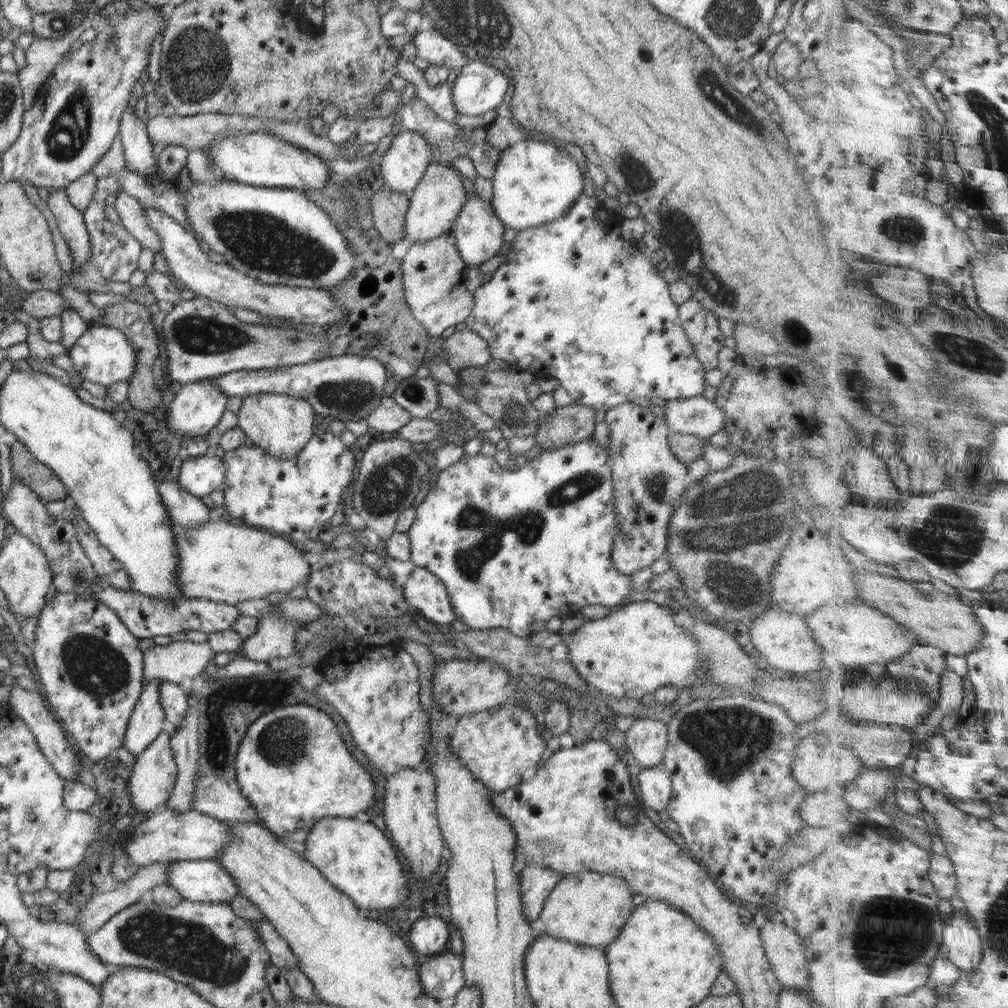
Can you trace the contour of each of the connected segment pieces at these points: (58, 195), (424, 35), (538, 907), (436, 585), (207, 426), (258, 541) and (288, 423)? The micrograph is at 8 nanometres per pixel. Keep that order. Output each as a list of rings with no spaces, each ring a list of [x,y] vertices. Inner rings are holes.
[[[65,188],[52,189],[49,200],[44,202],[54,214],[58,228],[62,233],[73,258],[72,268],[88,264],[90,258],[89,234],[84,224],[83,213],[66,197]]]
[[[435,28],[420,31],[419,33],[413,39],[417,51],[416,56],[424,58],[430,65],[444,65],[450,69],[461,69],[473,58],[462,53]]]
[[[526,865],[520,872],[522,886],[522,911],[527,920],[536,920],[554,886],[566,875],[556,873],[552,868]]]
[[[414,567],[402,587],[407,602],[423,618],[449,627],[456,619],[444,583],[429,570]]]
[[[215,376],[201,378],[196,383],[178,386],[176,396],[166,410],[166,424],[171,433],[185,437],[207,436],[218,425],[227,410],[229,398],[214,385],[214,379]]]
[[[218,520],[218,522],[204,522],[204,524],[200,524],[198,528],[182,528],[182,526],[174,525],[174,535],[176,535],[175,544],[177,544],[177,556],[179,556],[179,559],[177,560],[177,580],[179,580],[181,596],[184,598],[206,599],[212,602],[235,605],[243,600],[266,598],[268,594],[272,594],[272,592],[280,592],[280,594],[289,593],[290,596],[301,595],[304,590],[305,582],[310,574],[310,565],[308,564],[308,561],[304,559],[304,553],[302,553],[300,549],[294,547],[294,545],[290,543],[290,540],[278,536],[270,536],[270,533],[266,532],[265,530],[247,527],[244,524],[239,524],[236,522],[229,524],[228,522]]]
[[[258,394],[242,397],[242,408],[237,414],[237,428],[246,433],[255,446],[276,460],[294,458],[305,442],[314,434],[315,412],[312,405],[304,400],[286,396],[286,394]]]

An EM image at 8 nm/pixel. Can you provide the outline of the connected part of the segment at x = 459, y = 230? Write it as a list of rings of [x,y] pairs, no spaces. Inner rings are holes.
[[[479,195],[467,196],[450,231],[455,238],[456,248],[468,267],[480,267],[483,262],[502,253],[503,248],[506,248],[504,223],[496,216],[494,209],[491,208],[491,203],[484,201]]]

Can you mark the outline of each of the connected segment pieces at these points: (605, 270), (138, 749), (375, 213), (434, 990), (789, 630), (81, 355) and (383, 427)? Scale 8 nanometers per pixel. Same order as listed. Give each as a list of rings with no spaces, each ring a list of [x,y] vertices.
[[[582,193],[562,216],[518,231],[514,240],[506,248],[503,261],[494,271],[491,280],[474,290],[475,303],[463,327],[474,331],[488,343],[492,360],[506,360],[513,368],[530,372],[537,379],[556,378],[560,382],[560,388],[574,399],[574,403],[589,406],[595,412],[608,411],[613,406],[624,403],[633,403],[636,398],[647,400],[657,397],[672,401],[701,396],[707,385],[706,370],[696,358],[696,353],[681,325],[678,304],[671,299],[669,283],[662,277],[656,266],[654,268],[650,254],[639,251],[636,244],[632,244],[621,235],[620,223],[621,220],[617,215],[604,207],[597,198]]]
[[[155,678],[143,685],[139,701],[130,715],[123,747],[136,757],[144,752],[162,731],[162,722],[165,719],[159,695],[159,684],[162,681],[164,680]]]
[[[389,188],[378,190],[369,196],[373,225],[379,238],[393,244],[405,236],[404,221],[409,207],[409,197],[404,193],[392,192]]]
[[[448,951],[418,966],[419,979],[426,996],[441,1002],[454,998],[465,985],[462,956]]]
[[[774,608],[751,619],[748,635],[767,664],[786,672],[816,672],[816,676],[820,676],[820,648],[816,646],[812,631],[804,624],[804,618]]]
[[[92,324],[72,345],[68,355],[77,374],[82,379],[107,388],[114,386],[116,382],[118,384],[124,382],[124,384],[130,386],[130,382],[132,382],[131,376],[137,365],[137,356],[132,345],[122,330],[116,330],[104,324]]]
[[[386,395],[382,398],[378,408],[372,410],[364,422],[374,428],[378,436],[388,436],[398,432],[412,418],[414,417],[408,411],[404,410],[402,406],[396,404],[391,397]]]

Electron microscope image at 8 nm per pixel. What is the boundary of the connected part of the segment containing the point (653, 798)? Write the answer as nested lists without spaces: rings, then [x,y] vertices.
[[[662,766],[642,768],[638,777],[640,799],[643,807],[661,811],[672,798],[673,788],[670,775]]]

